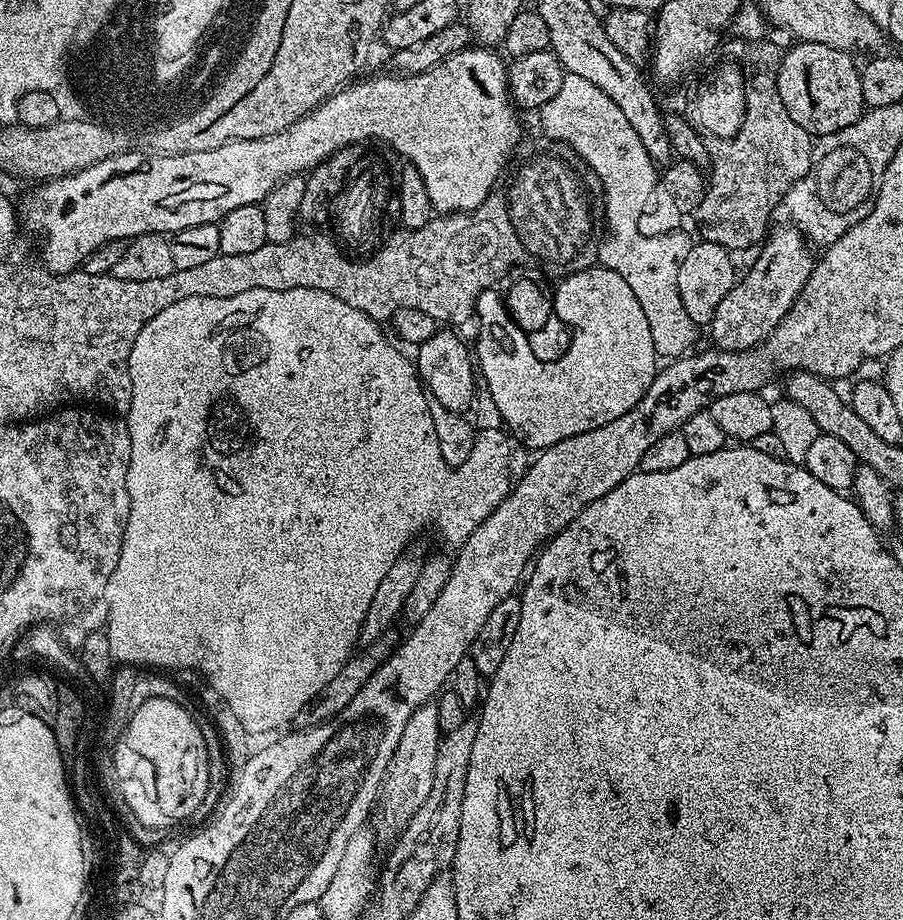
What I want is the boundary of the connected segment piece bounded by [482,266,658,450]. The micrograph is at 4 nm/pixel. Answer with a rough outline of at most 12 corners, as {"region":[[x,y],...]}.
{"region":[[593,266],[554,291],[576,348],[540,376],[485,371],[531,450],[606,426],[658,371],[622,274]]}

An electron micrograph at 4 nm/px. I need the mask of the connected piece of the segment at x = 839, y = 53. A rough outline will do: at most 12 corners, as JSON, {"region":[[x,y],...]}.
{"region":[[796,42],[775,69],[790,118],[819,138],[864,115],[849,53]]}

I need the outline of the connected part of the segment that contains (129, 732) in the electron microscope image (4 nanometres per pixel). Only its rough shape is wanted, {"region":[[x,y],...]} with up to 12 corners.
{"region":[[150,698],[126,729],[181,822],[208,785],[208,738],[188,708]]}

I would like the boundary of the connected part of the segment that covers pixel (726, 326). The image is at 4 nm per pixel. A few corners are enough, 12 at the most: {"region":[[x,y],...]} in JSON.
{"region":[[773,227],[718,302],[711,343],[761,344],[814,260],[799,228]]}

